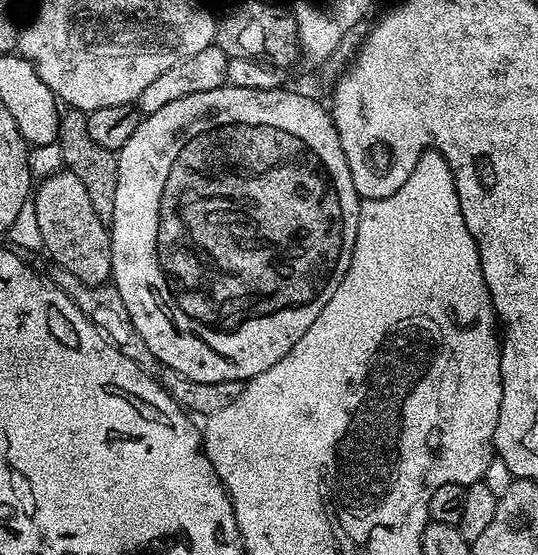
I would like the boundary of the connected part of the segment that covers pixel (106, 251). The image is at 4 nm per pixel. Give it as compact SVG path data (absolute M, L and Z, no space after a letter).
M66 167L48 173L34 190L33 204L37 225L41 227L43 249L55 260L54 264L77 275L84 283L108 284L111 281L111 231L108 222L93 211L89 191L85 191L81 179Z

